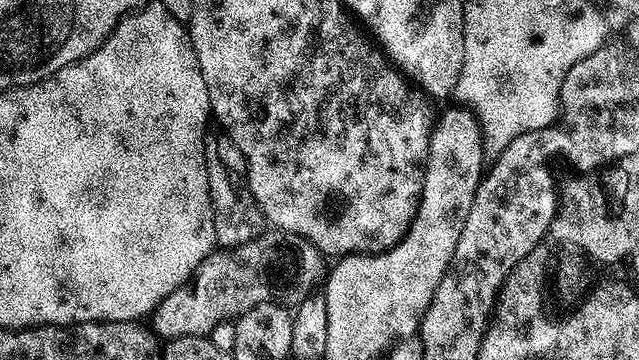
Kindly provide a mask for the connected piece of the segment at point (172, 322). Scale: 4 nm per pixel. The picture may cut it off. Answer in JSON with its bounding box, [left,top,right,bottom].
[149,227,325,342]

